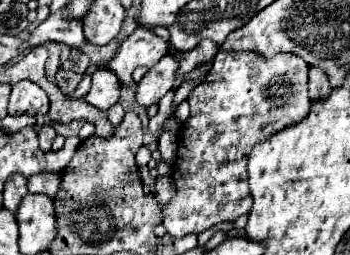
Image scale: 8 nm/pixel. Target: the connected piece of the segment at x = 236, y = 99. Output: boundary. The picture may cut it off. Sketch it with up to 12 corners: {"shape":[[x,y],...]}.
{"shape":[[218,51],[172,165],[172,239],[250,209],[250,143],[310,113],[304,59]]}

